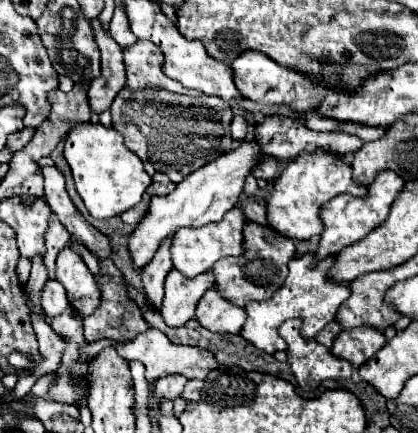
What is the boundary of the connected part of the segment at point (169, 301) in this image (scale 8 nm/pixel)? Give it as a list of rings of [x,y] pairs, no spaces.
[[[175,268],[165,278],[165,298],[161,304],[163,320],[169,326],[183,326],[195,316],[197,302],[213,286],[213,274],[199,274],[195,278],[181,276]]]

